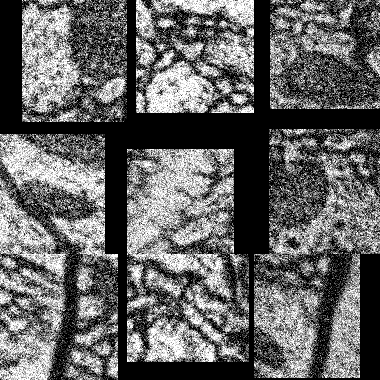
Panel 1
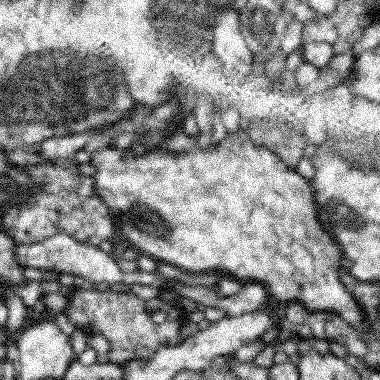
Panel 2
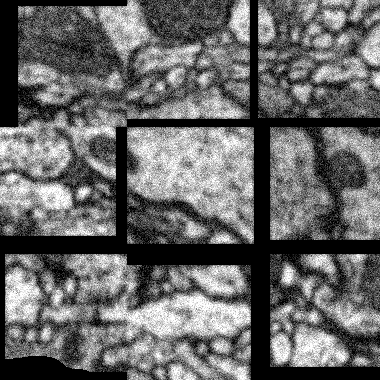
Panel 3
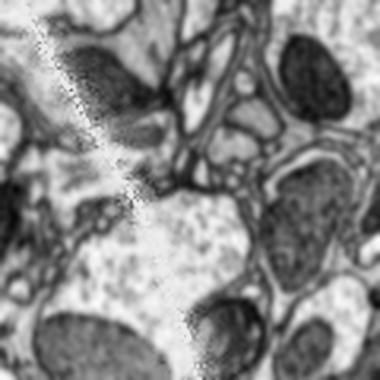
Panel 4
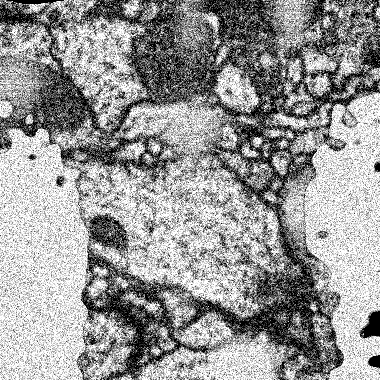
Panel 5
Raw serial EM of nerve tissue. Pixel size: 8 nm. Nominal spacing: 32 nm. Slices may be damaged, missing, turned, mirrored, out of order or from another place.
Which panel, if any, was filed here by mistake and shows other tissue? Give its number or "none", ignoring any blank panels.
4

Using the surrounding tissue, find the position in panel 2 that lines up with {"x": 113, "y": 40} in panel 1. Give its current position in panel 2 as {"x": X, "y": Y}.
{"x": 190, "y": 19}

